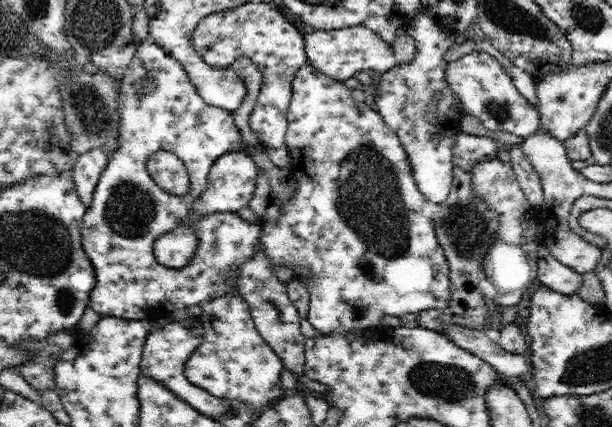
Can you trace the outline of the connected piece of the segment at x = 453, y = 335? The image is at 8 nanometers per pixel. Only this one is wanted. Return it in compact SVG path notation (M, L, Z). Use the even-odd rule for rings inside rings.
M446 324L443 334L453 341L458 347L470 351L490 364L496 373L503 377L514 379L521 378L526 371L532 369L533 365L529 359L522 355L510 353L500 347L486 336L484 329L462 327L456 324Z

